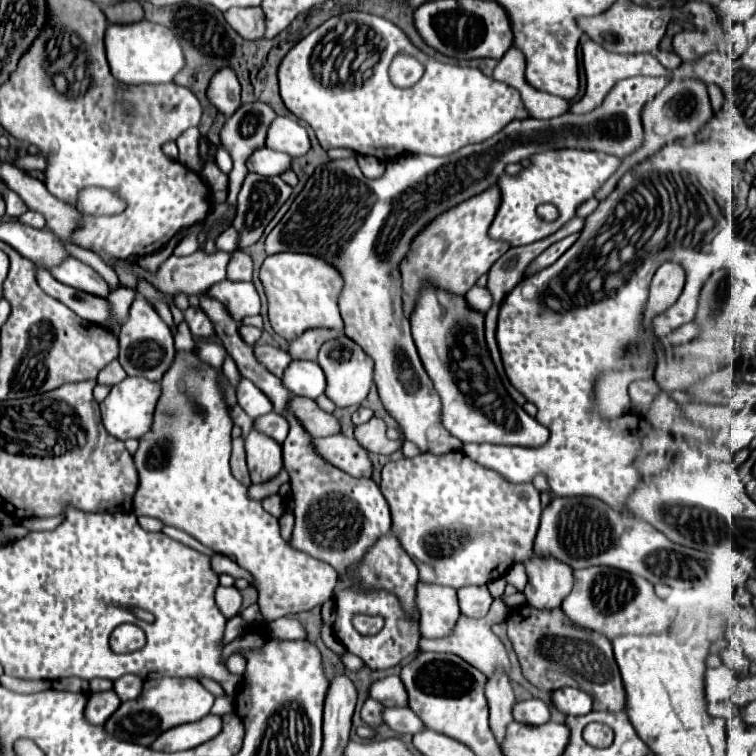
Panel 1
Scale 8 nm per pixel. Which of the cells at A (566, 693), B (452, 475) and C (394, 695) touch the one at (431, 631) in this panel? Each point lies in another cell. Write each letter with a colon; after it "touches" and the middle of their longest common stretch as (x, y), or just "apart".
A: apart
B: touches (438, 584)
C: apart

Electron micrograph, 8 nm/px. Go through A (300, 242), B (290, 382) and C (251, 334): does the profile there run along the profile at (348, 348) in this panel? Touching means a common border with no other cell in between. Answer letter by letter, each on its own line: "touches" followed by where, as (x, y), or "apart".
A: touches (364, 352)
B: touches (324, 375)
C: apart

